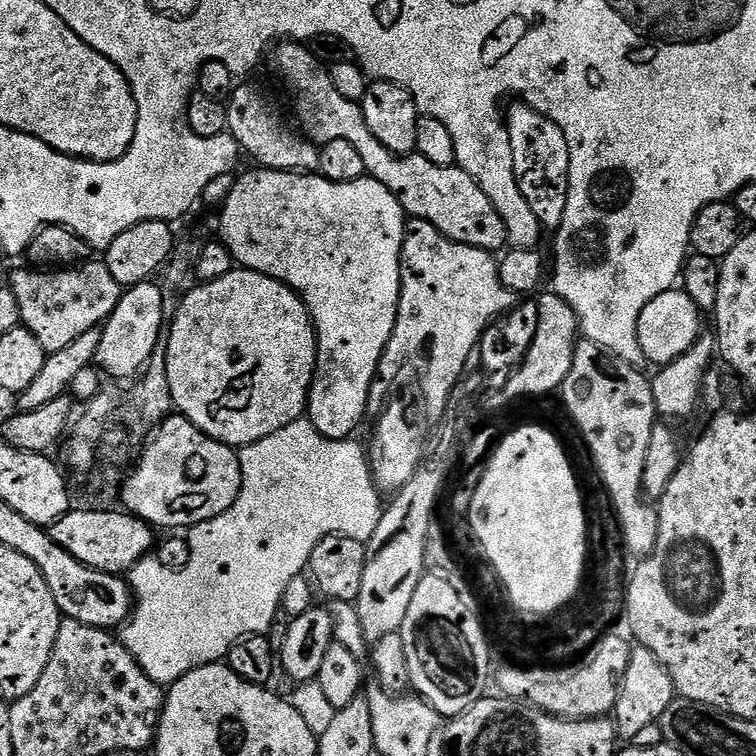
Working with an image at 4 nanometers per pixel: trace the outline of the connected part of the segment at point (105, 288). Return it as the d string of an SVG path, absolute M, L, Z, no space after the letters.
M92 258L70 268L41 270L35 266L20 268L12 276L10 287L22 310L22 327L38 338L47 354L63 350L86 334L86 330L100 328L118 306L122 286L114 282L114 274L99 259Z

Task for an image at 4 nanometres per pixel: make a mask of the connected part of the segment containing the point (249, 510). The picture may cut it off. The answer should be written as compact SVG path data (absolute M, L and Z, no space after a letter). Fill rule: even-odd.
M301 418L290 422L290 426L282 426L282 430L274 430L274 434L270 434L258 442L244 445L243 448L239 449L238 455L240 457L240 469L242 470L242 486L238 498L232 503L230 510L226 510L201 524L192 525L190 529L192 557L188 565L181 572L175 572L158 563L153 563L152 568L147 568L147 563L141 562L130 573L131 587L137 593L144 592L148 587L152 587L152 596L144 596L141 600L139 597L135 601L134 611L127 623L119 629L118 638L126 646L126 650L130 650L130 654L138 662L138 666L142 666L145 674L161 686L170 686L174 682L178 682L178 678L182 678L190 670L223 661L227 657L228 651L244 637L267 633L272 626L272 620L276 613L281 611L280 599L286 590L286 586L290 583L290 578L301 575L307 569L310 554L314 554L314 546L318 546L318 542L322 542L322 538L335 535L349 536L355 540L367 542L371 540L374 530L378 530L378 522L382 511L382 503L380 504L382 493L376 487L376 480L372 477L369 453L365 446L363 448L356 441L356 438L328 440L312 425L311 420Z

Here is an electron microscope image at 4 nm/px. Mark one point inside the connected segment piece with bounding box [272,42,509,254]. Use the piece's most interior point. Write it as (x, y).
(448, 198)

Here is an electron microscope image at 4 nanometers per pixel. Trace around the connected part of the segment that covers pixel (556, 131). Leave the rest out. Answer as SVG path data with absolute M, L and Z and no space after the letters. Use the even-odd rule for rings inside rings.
M510 92L497 98L496 105L500 107L505 118L503 136L507 137L510 145L518 190L522 190L526 206L534 210L534 218L538 218L541 229L559 229L566 214L570 178L570 150L566 134L562 134L562 130L554 122L535 112L520 97L512 96Z

